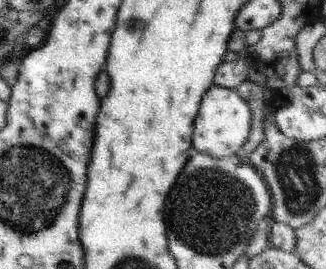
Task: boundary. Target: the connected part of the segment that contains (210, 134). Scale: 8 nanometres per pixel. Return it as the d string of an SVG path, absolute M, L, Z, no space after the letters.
M211 87L205 93L205 99L201 103L199 115L195 119L193 127L193 147L197 151L206 153L214 158L228 158L235 155L243 144L249 139L251 129L250 105L240 96L236 89Z

